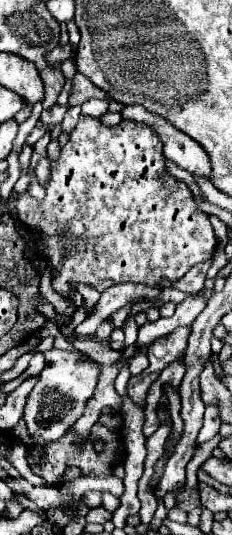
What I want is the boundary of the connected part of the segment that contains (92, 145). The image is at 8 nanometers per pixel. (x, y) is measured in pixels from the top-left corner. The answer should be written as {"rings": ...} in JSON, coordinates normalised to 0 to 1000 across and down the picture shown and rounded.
{"rings":[[[345,213],[328,239],[302,247],[302,262],[259,277],[259,292],[220,303],[220,333],[190,348],[190,374],[164,378],[121,359],[69,370],[69,407],[147,445],[164,479],[216,490],[241,512],[224,516],[224,538],[267,557],[302,557],[302,546],[328,542],[310,531],[362,531],[422,546],[517,527],[698,538],[698,523],[767,527],[836,493],[914,482],[931,467],[914,419],[845,385],[819,351],[716,318],[707,299],[690,299],[707,295],[698,288],[690,262],[629,232],[526,224],[474,239],[414,221]]]}

